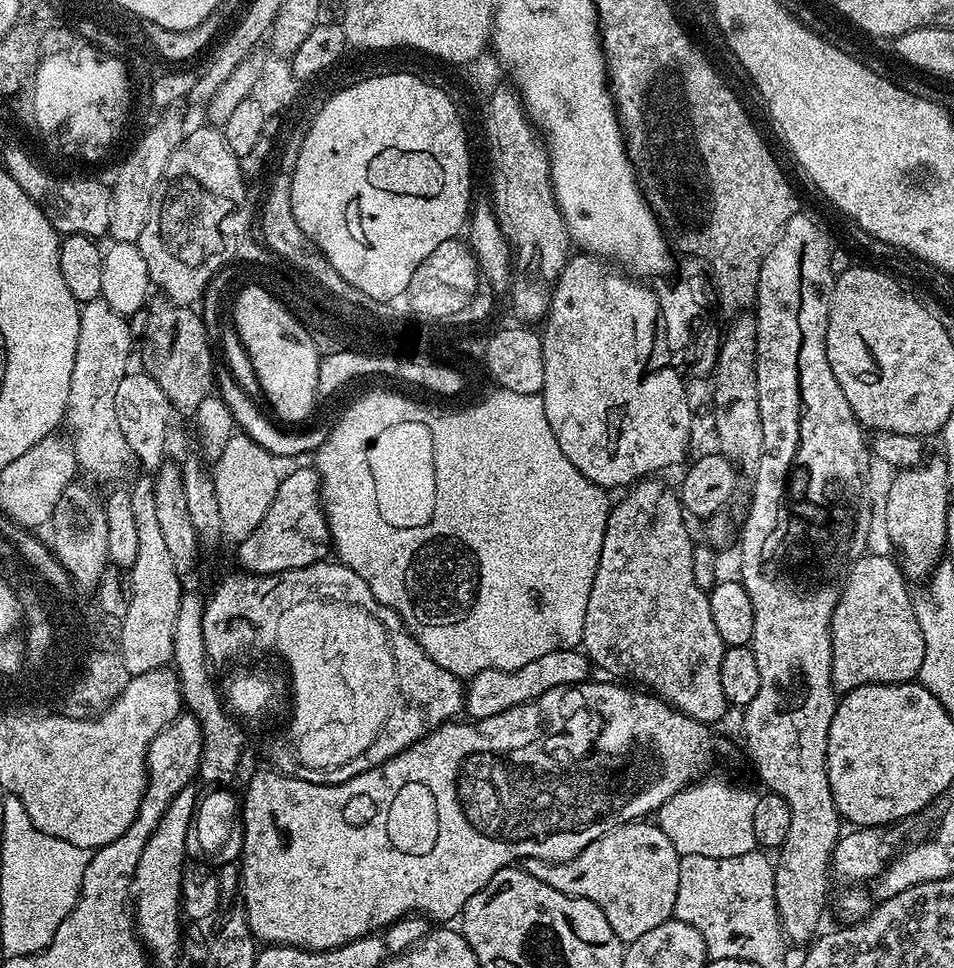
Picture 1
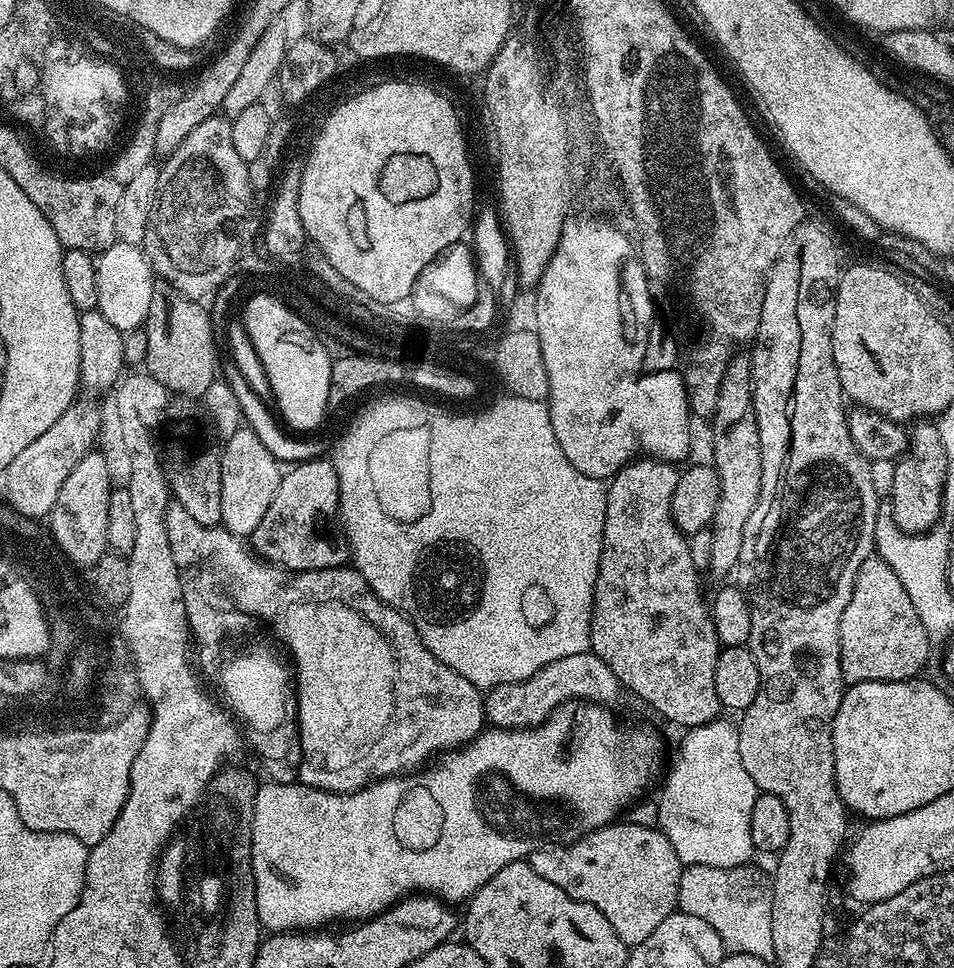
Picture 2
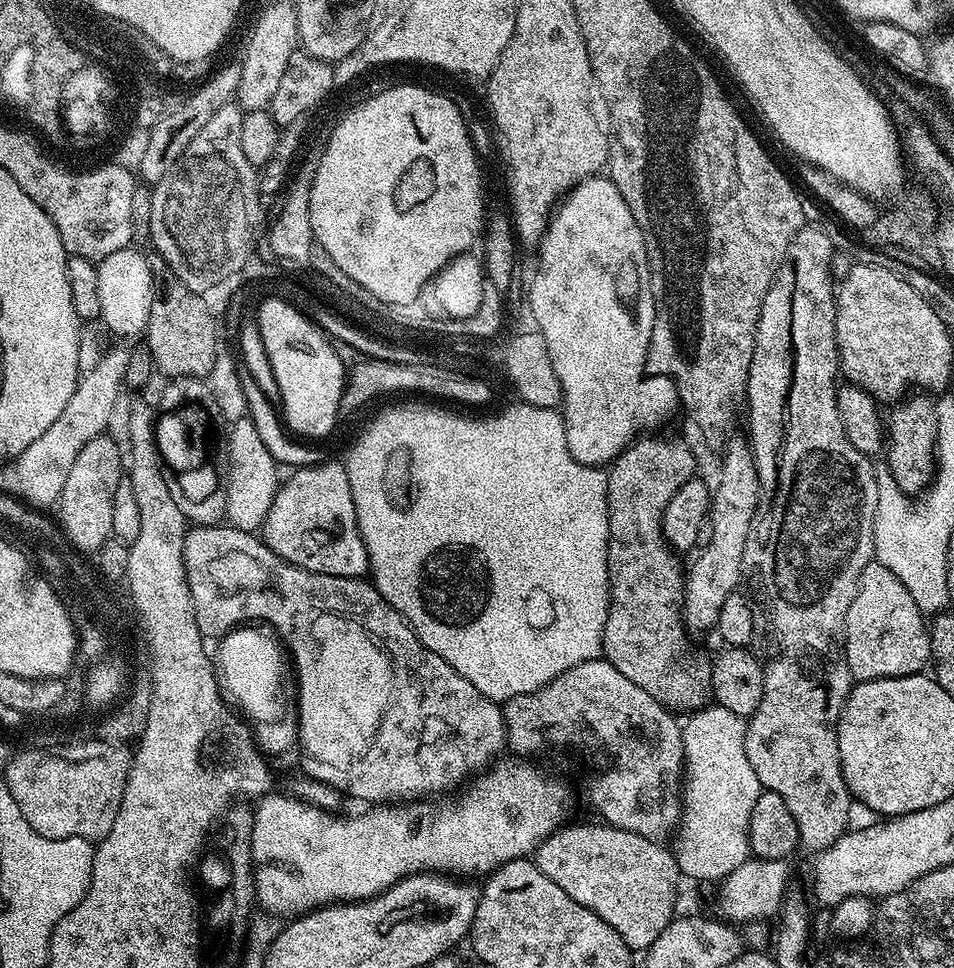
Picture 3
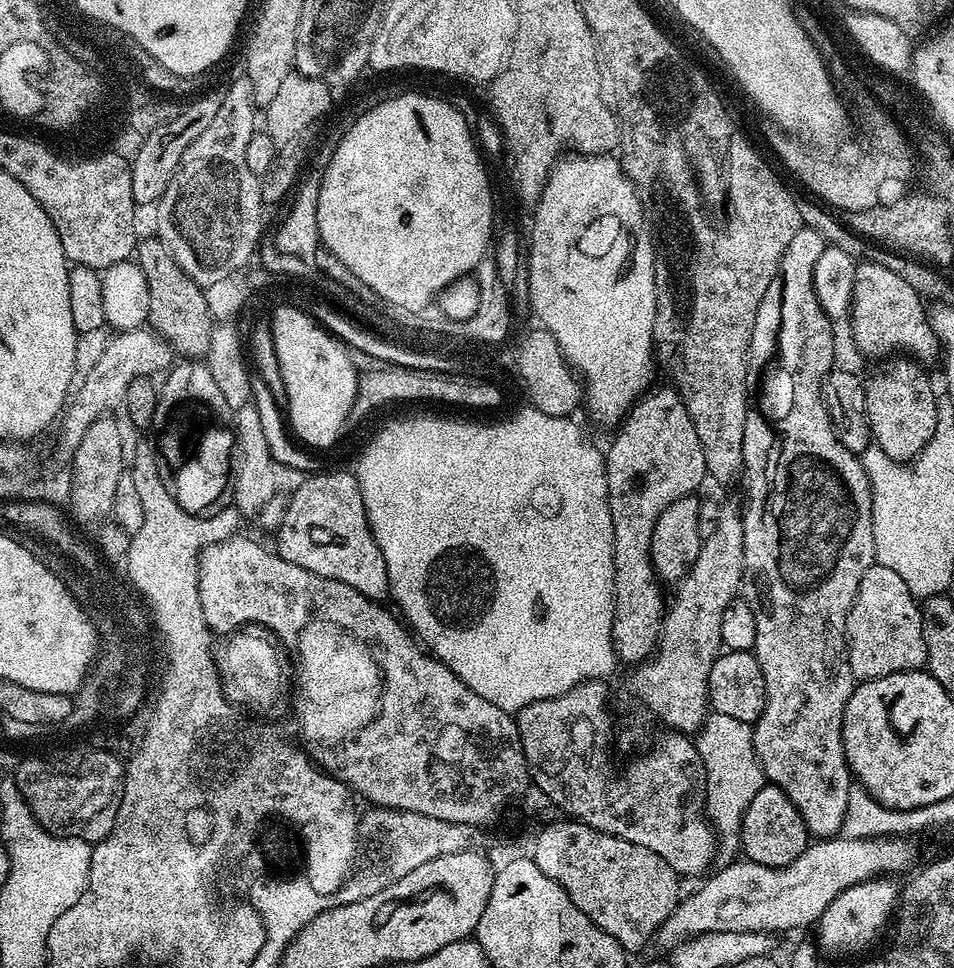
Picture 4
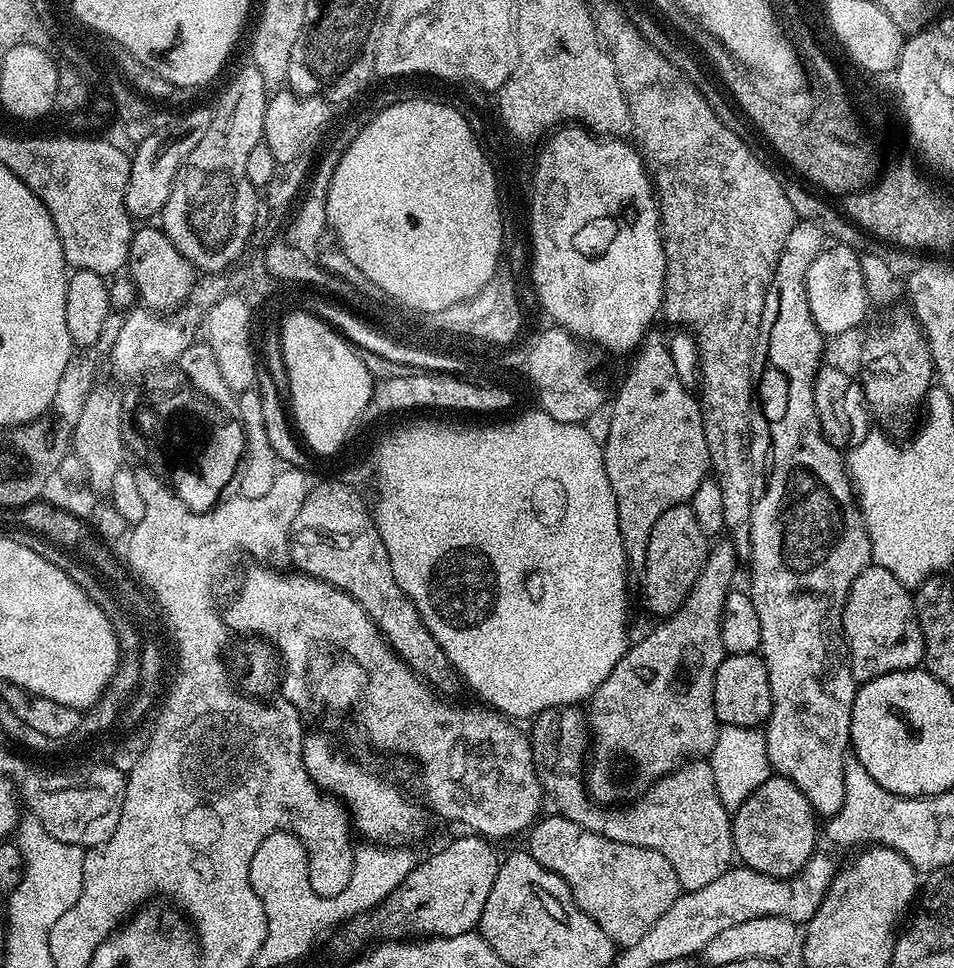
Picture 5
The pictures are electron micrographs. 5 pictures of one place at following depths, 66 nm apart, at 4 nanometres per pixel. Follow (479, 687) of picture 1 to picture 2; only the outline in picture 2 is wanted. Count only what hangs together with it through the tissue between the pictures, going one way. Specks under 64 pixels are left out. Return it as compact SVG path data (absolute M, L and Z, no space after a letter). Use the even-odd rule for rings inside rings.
M591 650L558 658L550 666L542 666L538 674L513 684L499 684L487 689L484 696L484 715L493 728L534 728L541 724L559 704L591 702L605 706L615 705L622 689L614 670L602 662Z

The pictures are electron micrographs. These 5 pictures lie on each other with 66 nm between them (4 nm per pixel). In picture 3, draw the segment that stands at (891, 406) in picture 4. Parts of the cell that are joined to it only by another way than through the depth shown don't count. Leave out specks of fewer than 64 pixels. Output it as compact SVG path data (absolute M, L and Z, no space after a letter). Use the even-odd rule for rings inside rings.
M928 394L905 395L895 401L888 414L886 412L886 453L887 471L892 473L894 482L909 494L920 494L927 489L937 475L936 439L938 438L938 404Z

